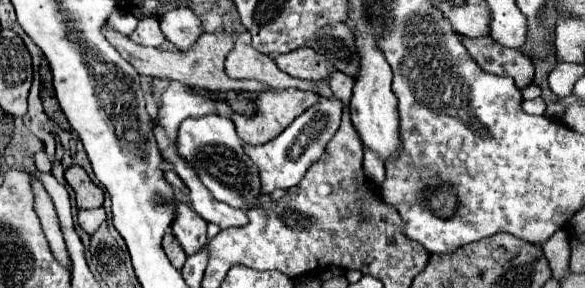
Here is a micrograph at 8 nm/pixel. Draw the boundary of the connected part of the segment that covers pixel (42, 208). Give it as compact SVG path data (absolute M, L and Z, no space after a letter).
M31 173L31 183L33 183L33 193L35 193L35 211L37 211L37 217L41 221L43 231L45 231L45 237L49 241L49 247L51 247L55 259L59 263L63 263L63 267L69 269L71 259L69 259L69 253L67 253L67 247L63 241L63 233L59 227L59 217L57 217L57 211L53 207L53 201L47 195L43 183L33 173Z

